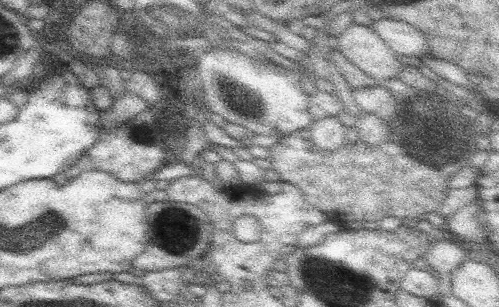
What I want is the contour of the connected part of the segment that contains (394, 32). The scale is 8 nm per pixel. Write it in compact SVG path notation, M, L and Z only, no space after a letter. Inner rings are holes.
M383 16L374 19L371 27L399 56L420 58L430 54L431 47L429 47L429 41L425 38L425 34L417 27L403 22L403 20L393 20ZM375 20L379 20L379 22L375 22Z

